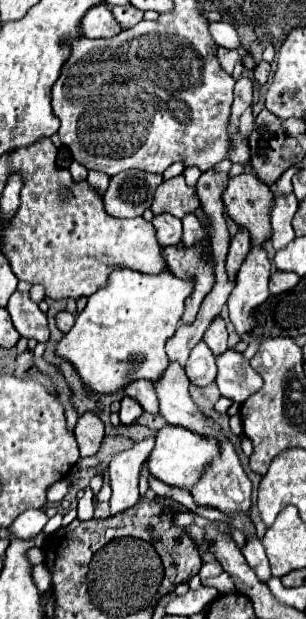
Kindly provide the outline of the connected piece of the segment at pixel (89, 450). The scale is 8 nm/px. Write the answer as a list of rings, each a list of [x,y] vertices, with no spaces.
[[[85,412],[79,416],[79,422],[75,426],[75,438],[79,442],[81,456],[95,456],[103,436],[105,436],[105,424],[95,412]]]

